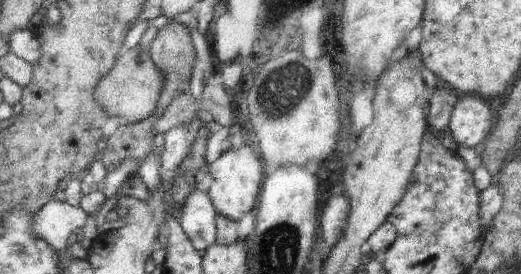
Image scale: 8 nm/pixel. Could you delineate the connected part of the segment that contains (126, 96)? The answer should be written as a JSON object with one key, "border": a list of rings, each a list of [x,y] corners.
{"border":[[[139,44],[124,54],[118,54],[114,66],[106,71],[96,86],[96,102],[108,117],[118,116],[123,123],[139,122],[151,117],[156,111],[160,92],[164,88],[164,76],[154,66],[149,48]]]}

